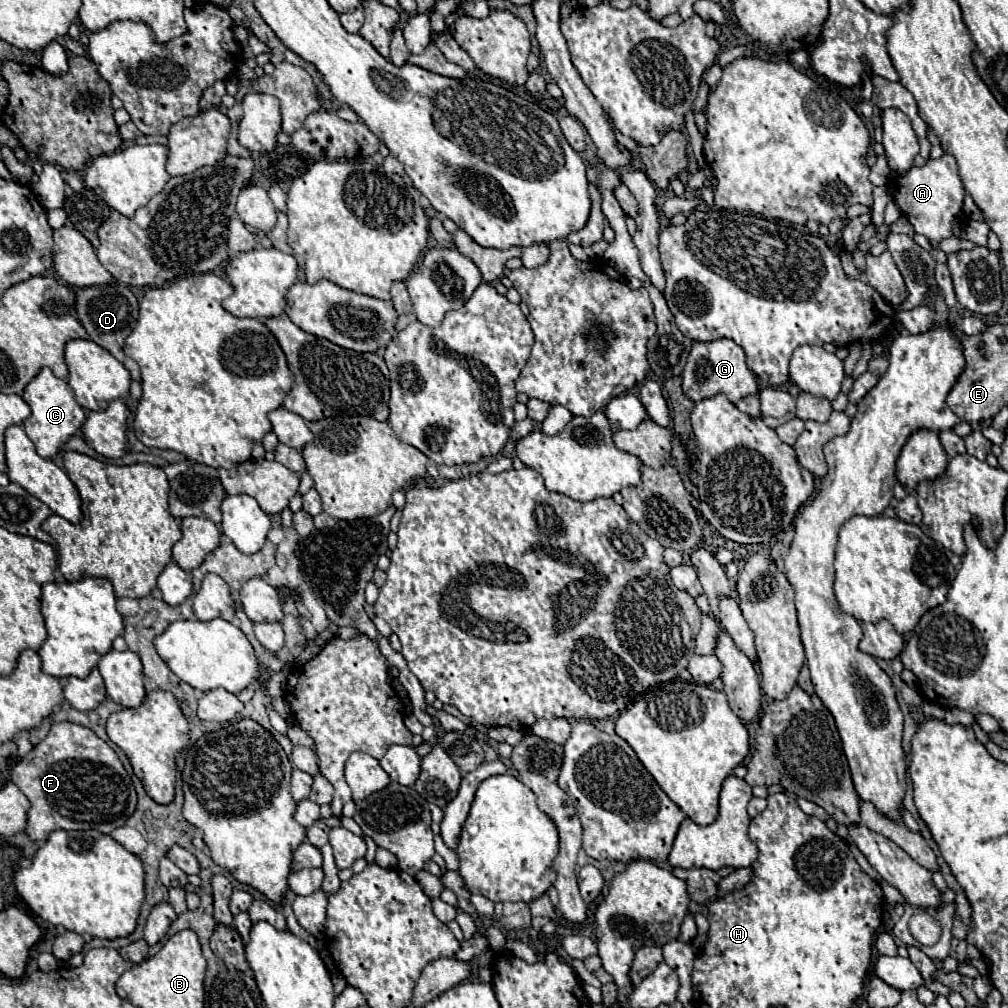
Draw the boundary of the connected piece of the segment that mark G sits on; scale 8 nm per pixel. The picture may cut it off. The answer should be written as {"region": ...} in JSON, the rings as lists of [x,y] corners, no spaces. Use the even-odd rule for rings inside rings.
{"region":[[[716,339],[716,341],[694,341],[692,351],[688,355],[684,373],[682,373],[682,389],[692,401],[700,401],[706,397],[714,397],[716,393],[728,395],[732,403],[740,401],[742,397],[758,393],[756,377],[746,365],[746,355],[740,345],[736,345],[732,339]]]}

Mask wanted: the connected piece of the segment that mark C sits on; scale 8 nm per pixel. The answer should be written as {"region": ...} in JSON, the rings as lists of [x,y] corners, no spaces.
{"region":[[[44,367],[28,385],[24,391],[24,401],[30,405],[32,415],[22,423],[24,431],[28,433],[28,437],[32,439],[36,453],[40,457],[54,457],[58,453],[58,449],[72,437],[78,433],[78,429],[84,425],[86,421],[86,413],[84,409],[76,403],[74,393],[70,389],[70,385],[64,379],[58,379],[48,367]]]}

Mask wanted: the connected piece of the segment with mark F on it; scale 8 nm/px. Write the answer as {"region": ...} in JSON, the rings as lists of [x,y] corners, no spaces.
{"region":[[[54,723],[50,733],[16,763],[10,779],[32,803],[26,827],[32,841],[44,841],[56,829],[98,829],[112,833],[136,809],[132,779],[116,751],[94,731],[76,723]]]}

